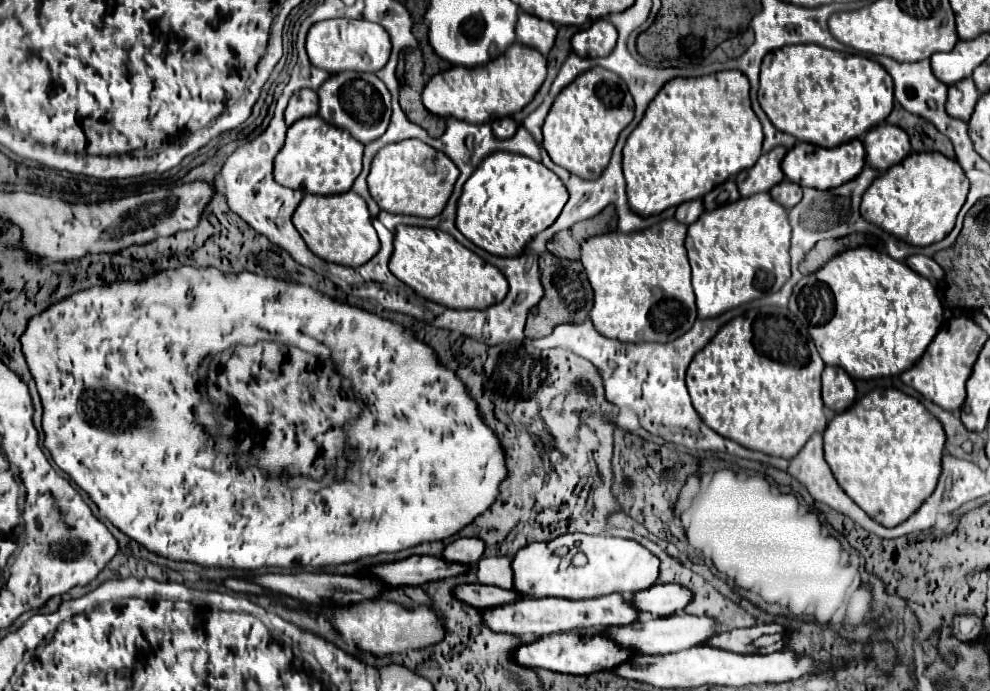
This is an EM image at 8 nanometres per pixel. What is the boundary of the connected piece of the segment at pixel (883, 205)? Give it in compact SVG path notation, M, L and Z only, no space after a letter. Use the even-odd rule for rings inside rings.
M911 154L899 166L875 178L863 194L861 216L911 246L929 246L943 240L955 226L957 214L965 204L969 180L955 160L943 154Z

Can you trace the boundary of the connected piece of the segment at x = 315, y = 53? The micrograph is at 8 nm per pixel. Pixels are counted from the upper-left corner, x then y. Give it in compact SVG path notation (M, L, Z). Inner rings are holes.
M333 18L315 22L307 32L307 54L309 60L335 74L339 70L371 70L377 72L387 64L391 52L391 42L387 32L379 24L371 24L367 20L349 20L349 18Z

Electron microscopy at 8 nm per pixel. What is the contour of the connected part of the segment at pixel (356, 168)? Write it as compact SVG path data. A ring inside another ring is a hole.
M321 116L301 118L287 130L287 140L275 158L273 176L281 186L303 190L305 194L341 194L351 190L355 178L361 174L361 158L363 158L363 144L357 142L345 128L331 126Z

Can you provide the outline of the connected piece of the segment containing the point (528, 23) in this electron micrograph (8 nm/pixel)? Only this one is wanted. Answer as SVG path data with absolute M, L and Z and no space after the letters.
M519 12L517 26L515 26L515 40L523 46L531 46L539 50L541 54L547 54L553 48L555 36L557 36L557 26L541 20L537 16L531 16L527 12Z

